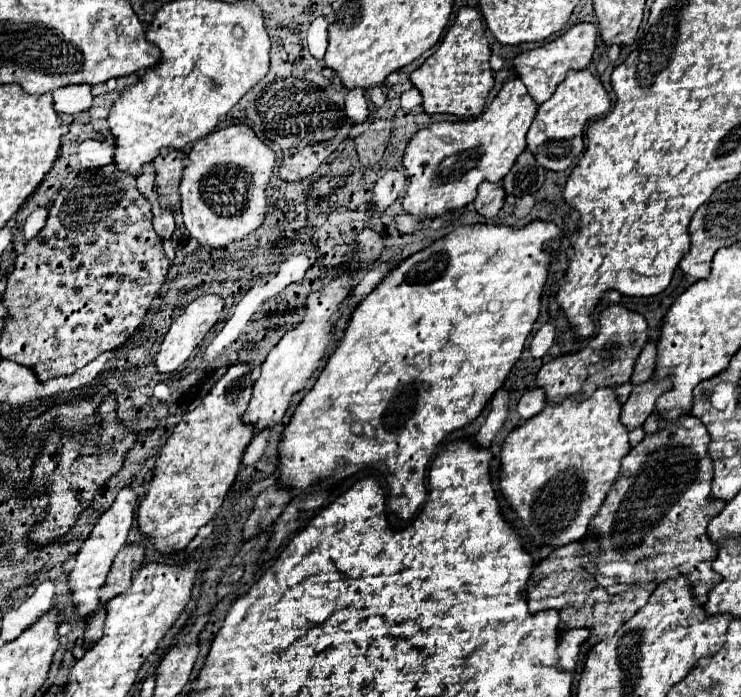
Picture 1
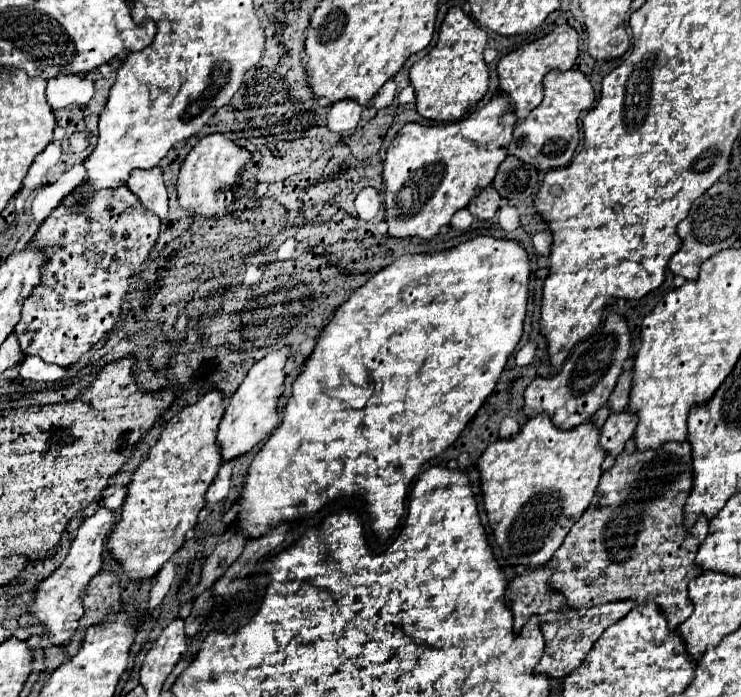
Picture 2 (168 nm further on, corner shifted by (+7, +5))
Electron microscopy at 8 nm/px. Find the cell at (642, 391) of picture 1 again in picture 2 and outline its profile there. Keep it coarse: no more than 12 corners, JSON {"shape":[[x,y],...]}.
{"shape":[[610,414],[600,446],[618,456],[636,428],[636,414]]}

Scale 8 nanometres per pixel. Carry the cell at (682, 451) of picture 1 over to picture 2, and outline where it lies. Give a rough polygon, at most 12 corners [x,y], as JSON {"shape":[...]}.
{"shape":[[690,444],[620,454],[554,552],[582,610],[654,602],[672,630],[708,520]]}

